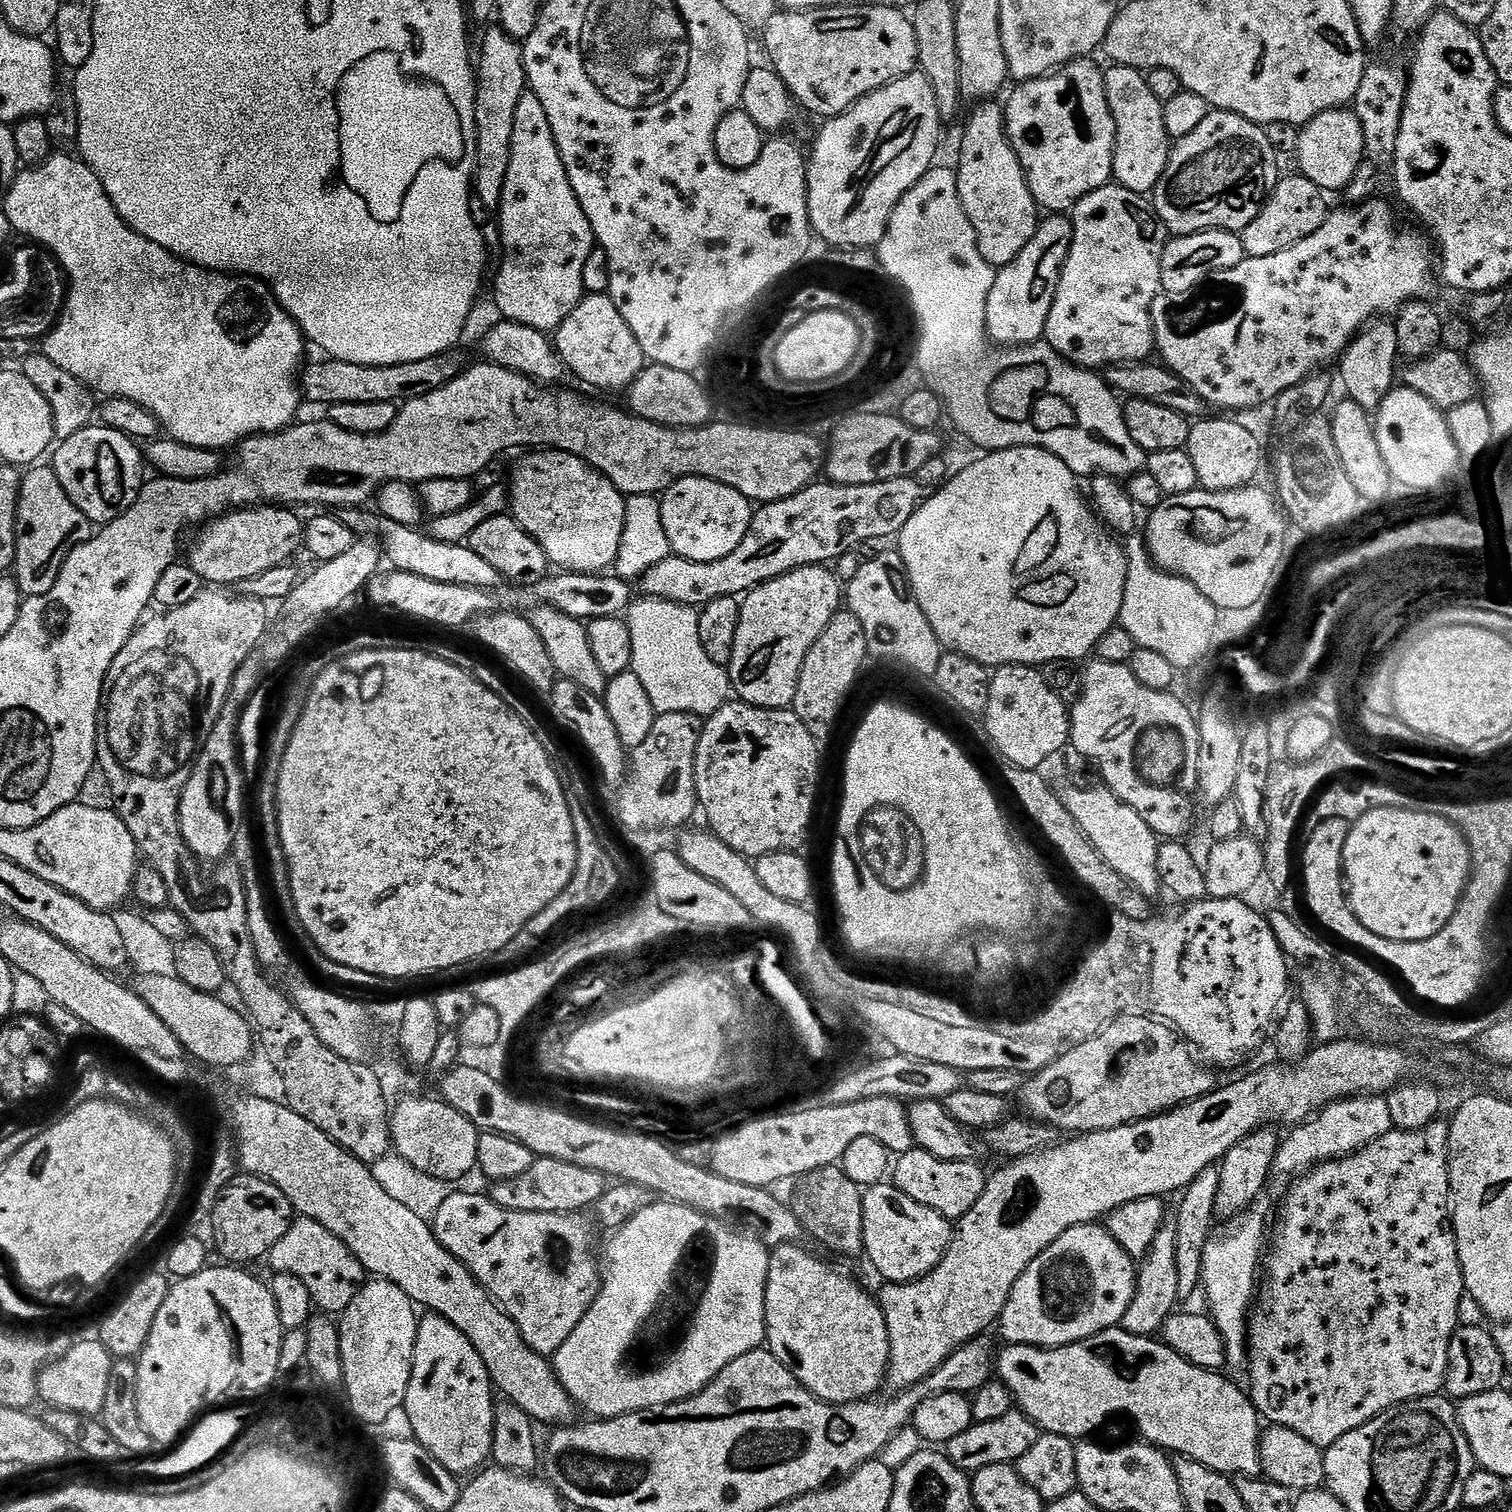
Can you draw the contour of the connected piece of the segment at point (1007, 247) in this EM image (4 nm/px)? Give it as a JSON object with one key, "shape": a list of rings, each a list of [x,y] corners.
{"shape":[[[980,102],[964,124],[964,137],[960,140],[960,168],[956,172],[958,194],[974,226],[982,258],[1001,268],[1022,254],[1022,246],[1036,233],[1038,205],[1028,185],[1026,174],[1008,140],[1004,125],[1003,107],[996,102]]]}

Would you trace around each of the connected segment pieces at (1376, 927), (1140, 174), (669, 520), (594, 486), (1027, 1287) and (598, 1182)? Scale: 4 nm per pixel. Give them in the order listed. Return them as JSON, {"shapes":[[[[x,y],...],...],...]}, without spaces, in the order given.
{"shapes":[[[[1375,808],[1362,814],[1362,818],[1351,821],[1344,851],[1344,883],[1348,893],[1348,904],[1352,907],[1352,913],[1356,915],[1358,922],[1362,922],[1362,926],[1366,926],[1366,930],[1378,934],[1378,938],[1390,938],[1394,942],[1422,942],[1426,938],[1434,938],[1434,934],[1441,932],[1446,926],[1446,922],[1450,922],[1450,918],[1454,918],[1454,910],[1458,910],[1458,902],[1464,897],[1464,887],[1472,875],[1472,852],[1468,849],[1468,839],[1439,811],[1424,811],[1420,808],[1410,810]]],[[[1124,64],[1109,69],[1104,72],[1104,89],[1116,127],[1112,174],[1120,187],[1148,194],[1155,189],[1168,165],[1170,141],[1166,134],[1164,106],[1158,98],[1154,98],[1148,77],[1141,69],[1128,68]]],[[[697,476],[675,480],[670,487],[664,489],[659,502],[662,510],[662,526],[666,529],[666,538],[670,538],[673,553],[690,562],[718,562],[718,558],[726,558],[726,554],[734,551],[738,542],[746,538],[746,530],[750,530],[754,511],[753,501],[744,497],[737,488]]],[[[532,450],[527,453],[525,460],[520,460],[516,464],[516,469],[510,472],[510,512],[517,522],[522,526],[522,530],[530,538],[534,538],[538,542],[538,546],[542,546],[542,550],[546,554],[549,565],[555,566],[557,569],[566,572],[595,572],[604,574],[615,565],[622,542],[622,534],[625,526],[625,508],[628,501],[624,493],[619,492],[614,486],[614,482],[610,482],[598,470],[594,470],[582,458],[572,456],[569,452],[557,452],[555,450]]],[[[1103,1223],[1066,1230],[1014,1282],[998,1321],[1003,1343],[1061,1348],[1117,1327],[1136,1293],[1137,1271],[1137,1261],[1114,1242]]],[[[542,1156],[533,1159],[530,1170],[526,1170],[509,1180],[495,1181],[491,1187],[490,1199],[506,1210],[541,1212],[542,1214],[580,1214],[583,1213],[583,1208],[591,1209],[598,1202],[598,1198],[602,1198],[606,1187],[606,1176],[603,1172],[587,1168],[586,1166],[580,1166],[574,1162]]]]}

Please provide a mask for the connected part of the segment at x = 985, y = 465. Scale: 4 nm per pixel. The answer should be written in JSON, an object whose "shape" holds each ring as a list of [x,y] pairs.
{"shape":[[[1001,448],[981,456],[984,456],[981,460],[974,461],[969,468],[962,469],[956,477],[953,475],[947,483],[937,487],[898,534],[898,551],[904,563],[908,586],[912,589],[912,597],[918,606],[922,606],[922,614],[926,614],[930,626],[934,626],[934,634],[945,649],[962,654],[979,664],[1043,666],[1055,660],[1077,662],[1095,649],[1098,638],[1102,638],[1106,630],[1117,627],[1128,573],[1125,549],[1121,541],[1104,527],[1085,493],[1084,496],[1080,493],[1081,481],[1066,466],[1066,462],[1054,454],[1044,448]]]}

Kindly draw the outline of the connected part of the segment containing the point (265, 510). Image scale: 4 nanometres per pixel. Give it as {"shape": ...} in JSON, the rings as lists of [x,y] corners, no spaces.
{"shape":[[[249,506],[226,512],[199,529],[200,537],[197,538],[192,553],[186,556],[187,563],[192,565],[192,569],[208,586],[239,586],[243,580],[254,578],[279,564],[287,564],[299,548],[301,551],[306,540],[305,521],[300,521],[292,512],[295,511],[284,506]]]}

